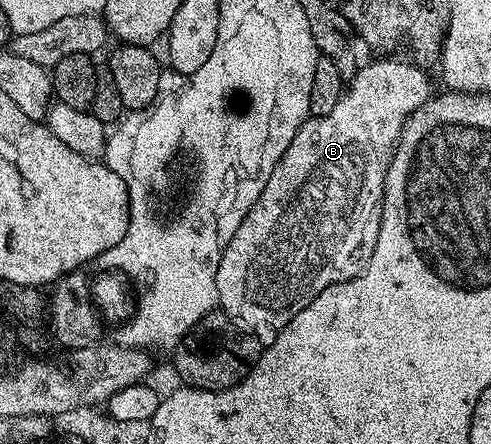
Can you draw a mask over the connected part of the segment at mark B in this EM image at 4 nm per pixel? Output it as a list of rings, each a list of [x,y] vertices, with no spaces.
[[[373,60],[370,64],[362,63],[358,67],[353,79],[348,81],[347,87],[342,91],[339,103],[328,114],[310,116],[303,122],[303,126],[299,126],[295,138],[291,138],[291,146],[287,146],[283,158],[279,158],[275,170],[271,170],[271,178],[267,178],[267,186],[263,186],[263,194],[259,194],[255,206],[251,206],[251,210],[243,218],[239,230],[235,230],[235,238],[231,238],[231,242],[227,242],[227,250],[223,250],[223,258],[219,262],[219,270],[217,271],[217,303],[220,311],[228,314],[240,328],[251,333],[261,345],[273,344],[275,338],[279,338],[283,326],[287,326],[287,322],[291,322],[291,318],[295,318],[295,314],[299,314],[299,310],[303,310],[303,306],[307,306],[319,293],[327,290],[327,286],[347,282],[365,271],[367,262],[375,250],[375,242],[379,238],[385,179],[393,151],[396,150],[401,137],[405,119],[430,99],[429,76],[423,69],[416,68],[415,65],[408,64],[405,60]]]

